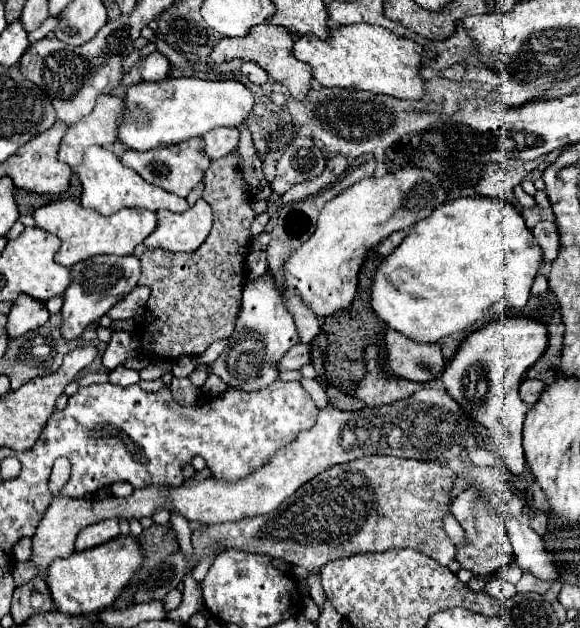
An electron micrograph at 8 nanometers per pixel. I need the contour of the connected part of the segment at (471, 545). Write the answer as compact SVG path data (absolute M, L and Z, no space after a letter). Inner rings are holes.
M470 488L462 490L452 500L452 514L460 522L460 526L466 532L466 538L468 538L468 542L456 550L456 560L460 562L462 568L470 570L474 576L488 576L488 574L504 568L506 564L510 564L514 550L510 544L510 536L506 532L504 520L498 516L498 512L490 514L490 508L486 508L486 504L482 504L482 500L478 500L478 496L474 496L474 492L470 492ZM470 530L476 530L476 534L470 534Z

